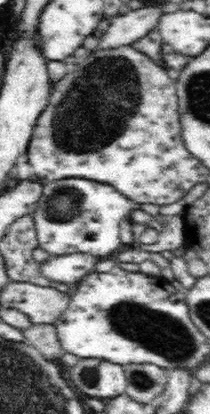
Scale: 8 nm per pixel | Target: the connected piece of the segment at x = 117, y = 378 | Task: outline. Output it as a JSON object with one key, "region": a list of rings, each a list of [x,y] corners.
{"region":[[[79,359],[70,368],[72,384],[82,390],[84,397],[116,398],[126,390],[126,375],[123,365],[112,361]]]}

